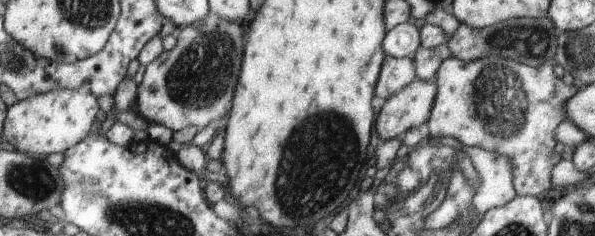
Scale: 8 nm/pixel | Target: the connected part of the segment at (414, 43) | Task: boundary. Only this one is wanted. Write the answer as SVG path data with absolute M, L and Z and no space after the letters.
M411 22L388 30L383 39L384 54L395 58L413 57L417 49L422 46L419 31Z

